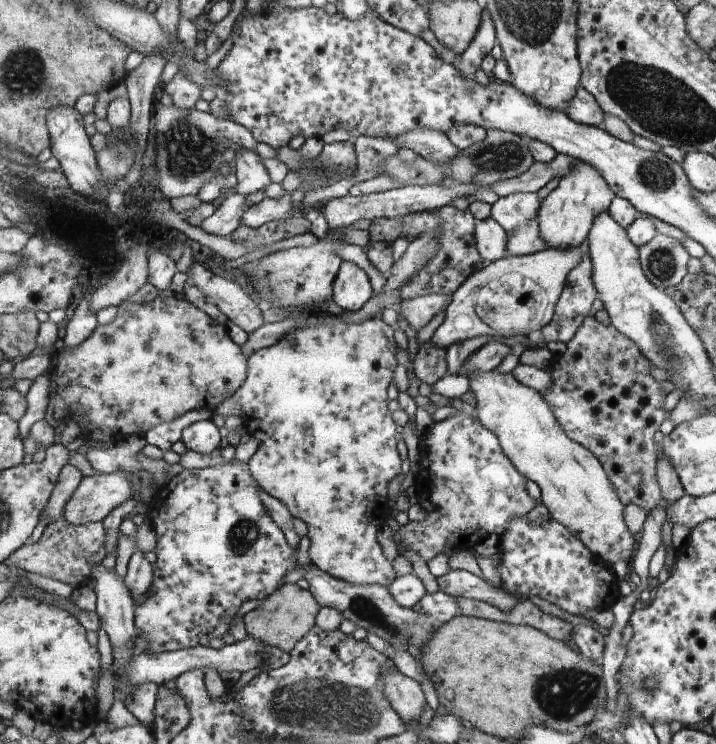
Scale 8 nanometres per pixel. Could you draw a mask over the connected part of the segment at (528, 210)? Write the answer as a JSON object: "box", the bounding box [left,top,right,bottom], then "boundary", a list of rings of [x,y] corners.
{"box":[492,193,542,232],"boundary":[[[513,193],[492,205],[492,217],[505,227],[507,232],[525,226],[538,218],[542,206],[537,193]]]}

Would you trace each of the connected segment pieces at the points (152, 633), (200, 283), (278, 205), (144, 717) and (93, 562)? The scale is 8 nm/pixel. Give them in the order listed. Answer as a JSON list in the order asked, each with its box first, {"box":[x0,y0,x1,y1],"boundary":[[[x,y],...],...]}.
[{"box":[136,460,298,653],"boundary":[[[232,460],[202,469],[184,469],[151,496],[149,516],[157,543],[154,583],[148,599],[136,608],[137,634],[148,641],[147,653],[164,653],[195,648],[201,636],[209,636],[223,620],[239,612],[247,600],[268,599],[283,586],[283,576],[298,566],[297,549],[272,519],[259,496],[260,484],[253,478],[250,464]]]},{"box":[186,260,265,335],"boundary":[[[194,260],[186,273],[207,299],[248,335],[265,324],[263,308],[234,280],[226,280]]]},{"box":[240,193,291,229],"boundary":[[[288,193],[279,199],[267,197],[263,202],[251,205],[241,217],[240,224],[254,229],[275,219],[289,218],[291,212],[291,195]]]},{"box":[125,682,160,728],"boundary":[[[148,682],[125,700],[126,708],[139,720],[139,723],[152,728],[156,720],[156,704],[160,686],[156,682]]]},{"box":[5,517,108,588],"boundary":[[[61,517],[52,526],[44,529],[41,538],[36,543],[23,545],[6,560],[5,564],[12,570],[22,568],[33,574],[67,583],[72,588],[79,587],[93,578],[94,567],[100,565],[103,558],[108,555],[107,538],[108,532],[104,521],[93,521],[77,526]]]}]

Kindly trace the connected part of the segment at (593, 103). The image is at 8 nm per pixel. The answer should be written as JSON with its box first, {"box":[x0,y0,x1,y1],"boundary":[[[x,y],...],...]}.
{"box":[566,86,605,128],"boundary":[[[583,86],[578,88],[570,105],[567,105],[566,113],[575,122],[603,128],[605,112],[595,96]]]}

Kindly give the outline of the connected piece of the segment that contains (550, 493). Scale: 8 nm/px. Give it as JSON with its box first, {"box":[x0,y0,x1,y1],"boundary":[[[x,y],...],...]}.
{"box":[469,371,638,564],"boundary":[[[489,371],[469,377],[478,402],[477,412],[480,421],[491,429],[500,440],[503,450],[511,462],[527,479],[535,482],[541,490],[541,500],[548,509],[549,516],[567,525],[575,536],[578,536],[587,547],[609,564],[619,560],[631,562],[635,546],[638,546],[634,532],[626,523],[626,505],[621,500],[618,488],[607,474],[606,468],[598,456],[580,442],[574,441],[559,424],[554,409],[542,393],[524,385],[513,373]]]}

